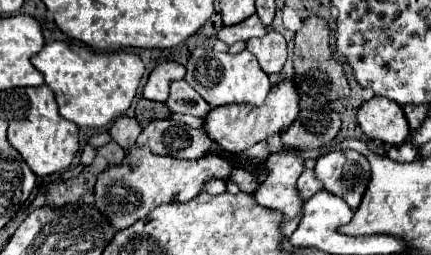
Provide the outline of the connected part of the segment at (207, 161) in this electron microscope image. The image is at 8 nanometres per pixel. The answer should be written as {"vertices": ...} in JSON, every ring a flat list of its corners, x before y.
{"vertices":[[135,145,127,153,127,157,123,159,121,165,105,169,105,173,99,175,97,185,95,185,95,207,109,219,109,223,115,231,121,231,121,229,131,227,135,221,139,221,141,217,145,217,149,211,153,211,159,205,175,203,175,201,185,203,185,201,193,199,195,195,199,195,199,191,207,179,211,179,211,177,227,179,229,173,231,173,231,161,221,155,205,155,197,161,183,161,183,159,173,159,173,157,157,157,157,155,151,155,149,149,141,149]]}

